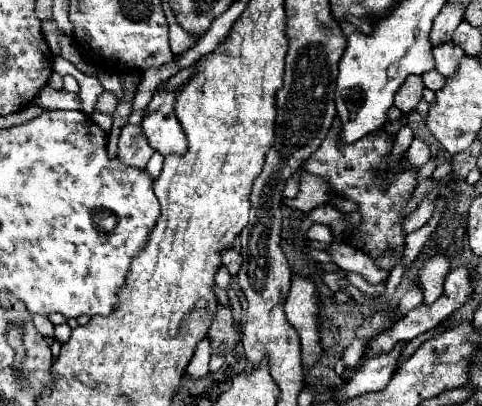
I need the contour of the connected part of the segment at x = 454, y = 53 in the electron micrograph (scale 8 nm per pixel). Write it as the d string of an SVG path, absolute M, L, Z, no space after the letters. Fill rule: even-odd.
M445 41L437 47L433 47L433 57L435 57L435 63L437 63L437 71L443 75L443 77L449 77L453 75L453 71L457 69L457 63L461 61L465 53L461 51L461 47L457 47L457 43L453 41Z

